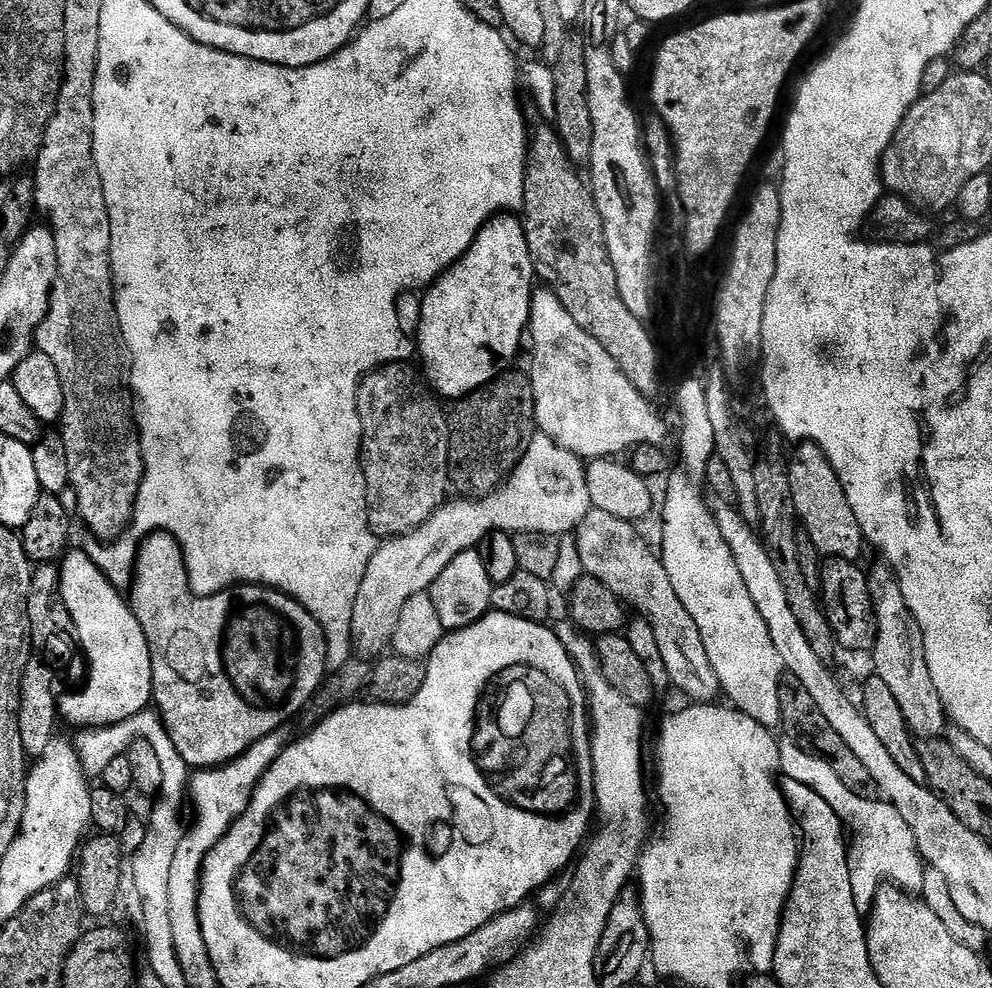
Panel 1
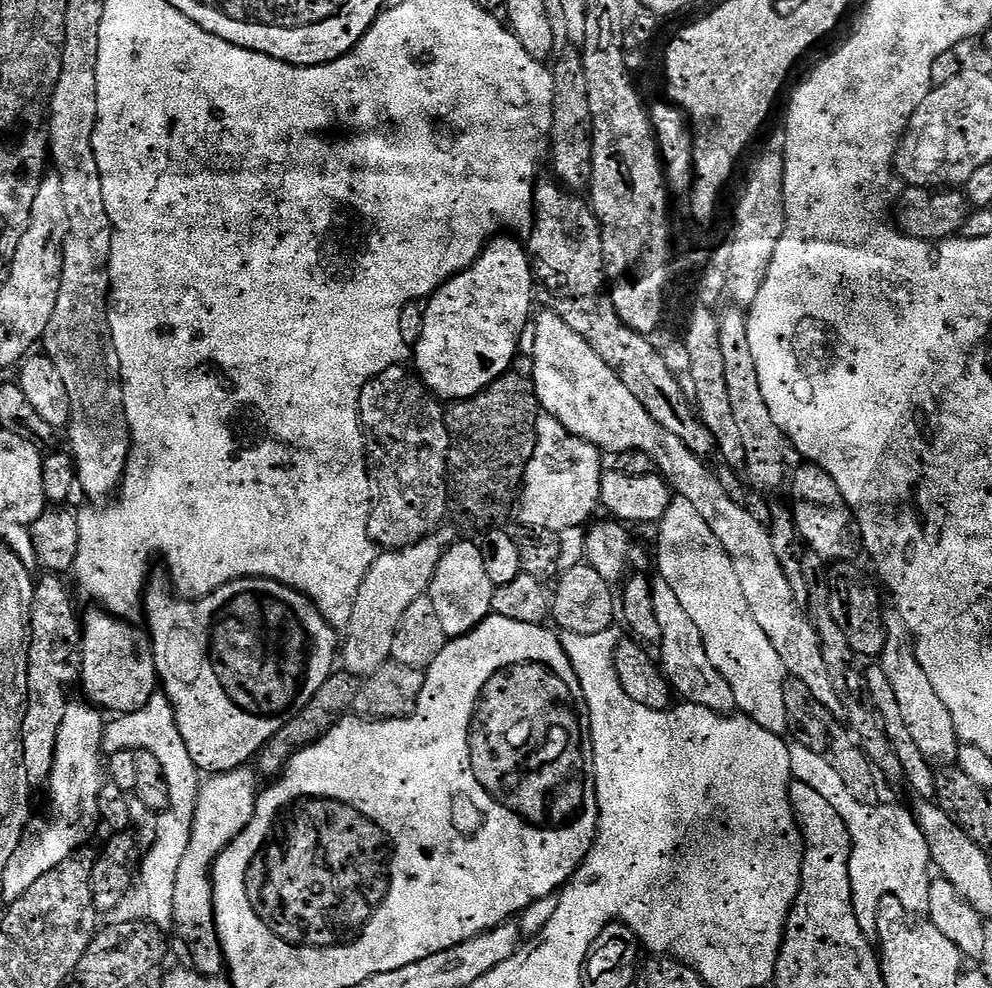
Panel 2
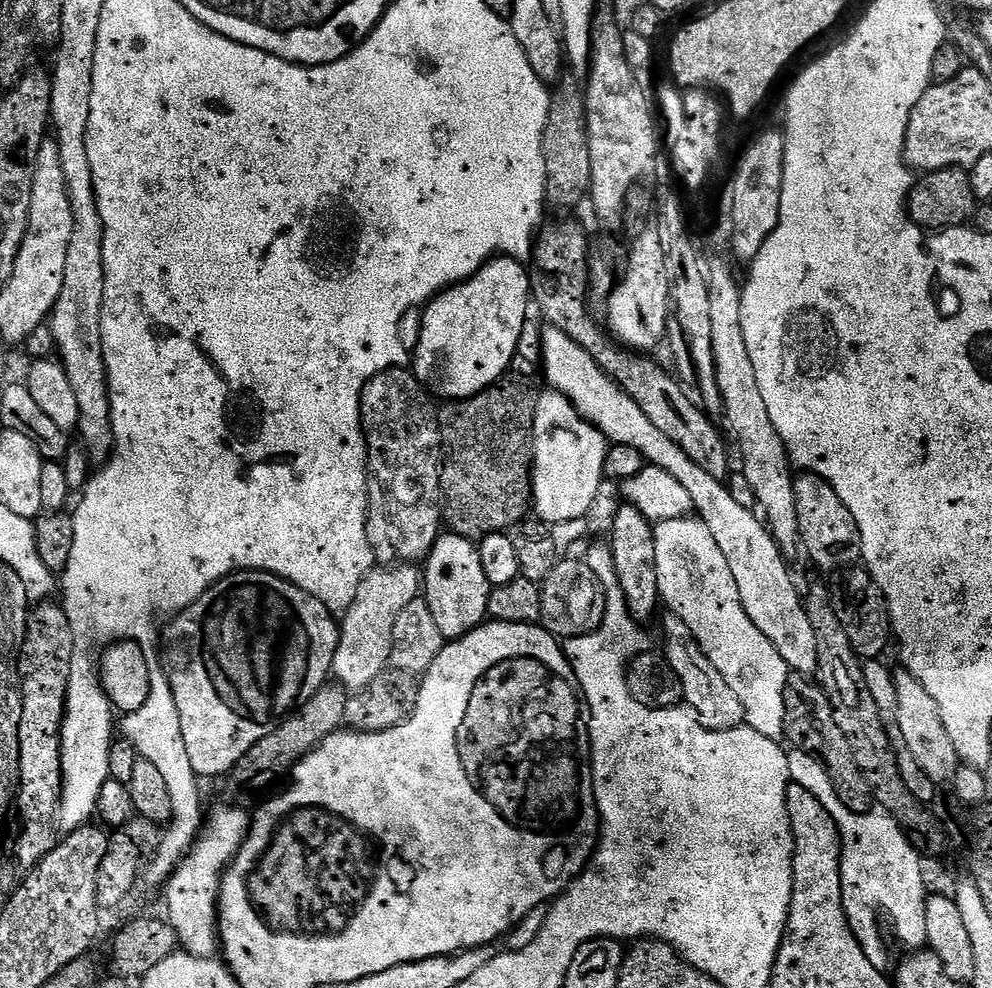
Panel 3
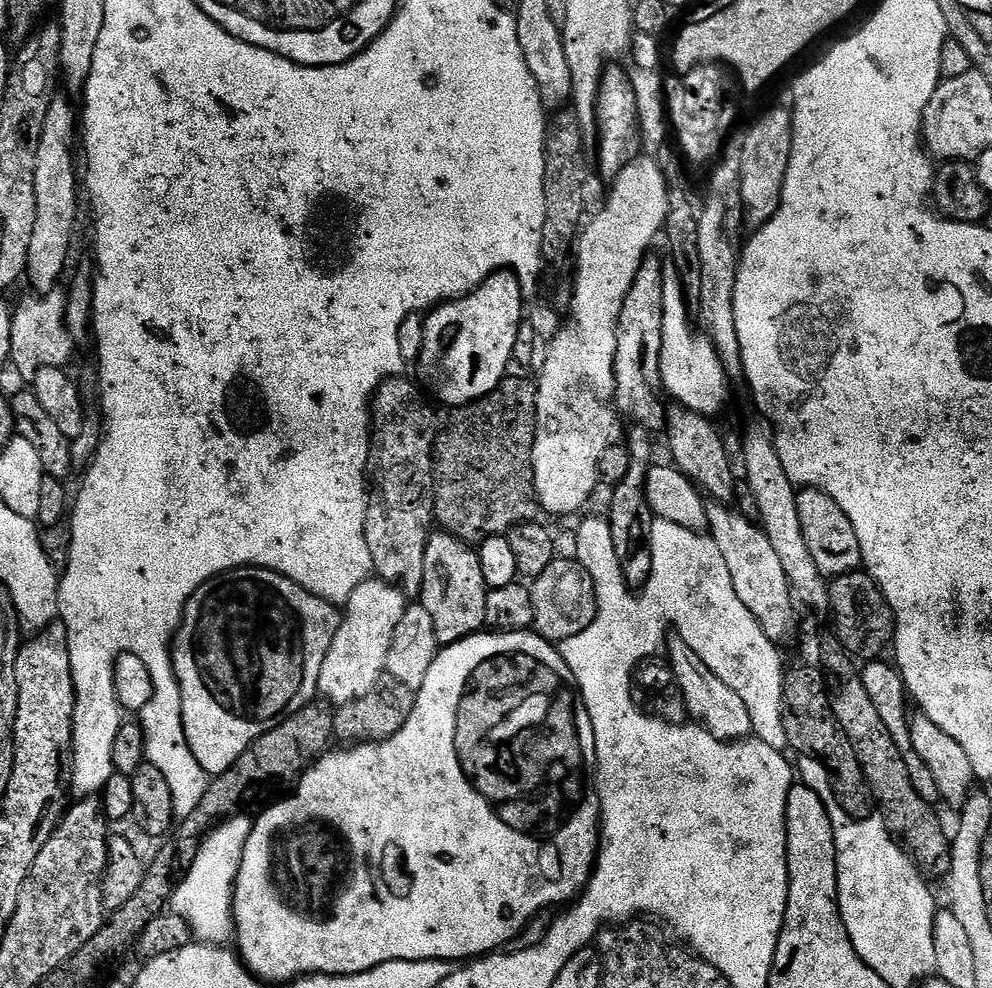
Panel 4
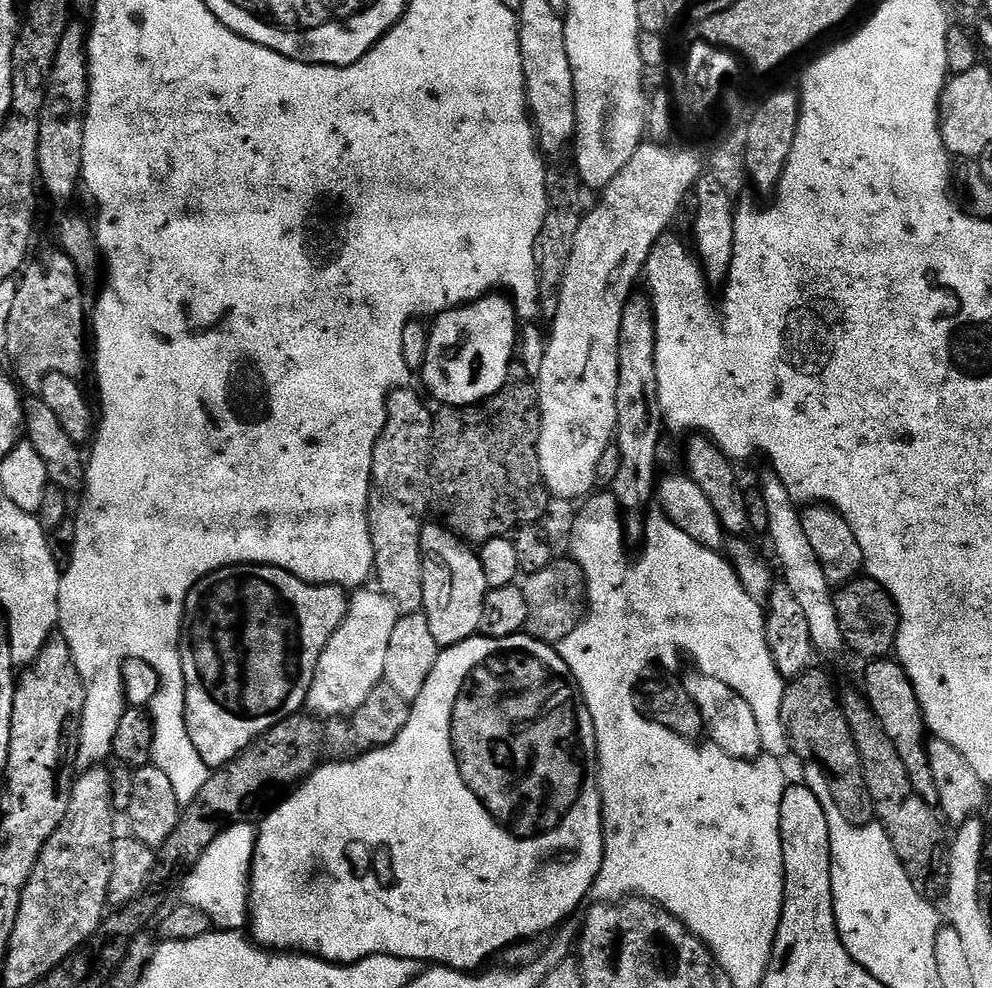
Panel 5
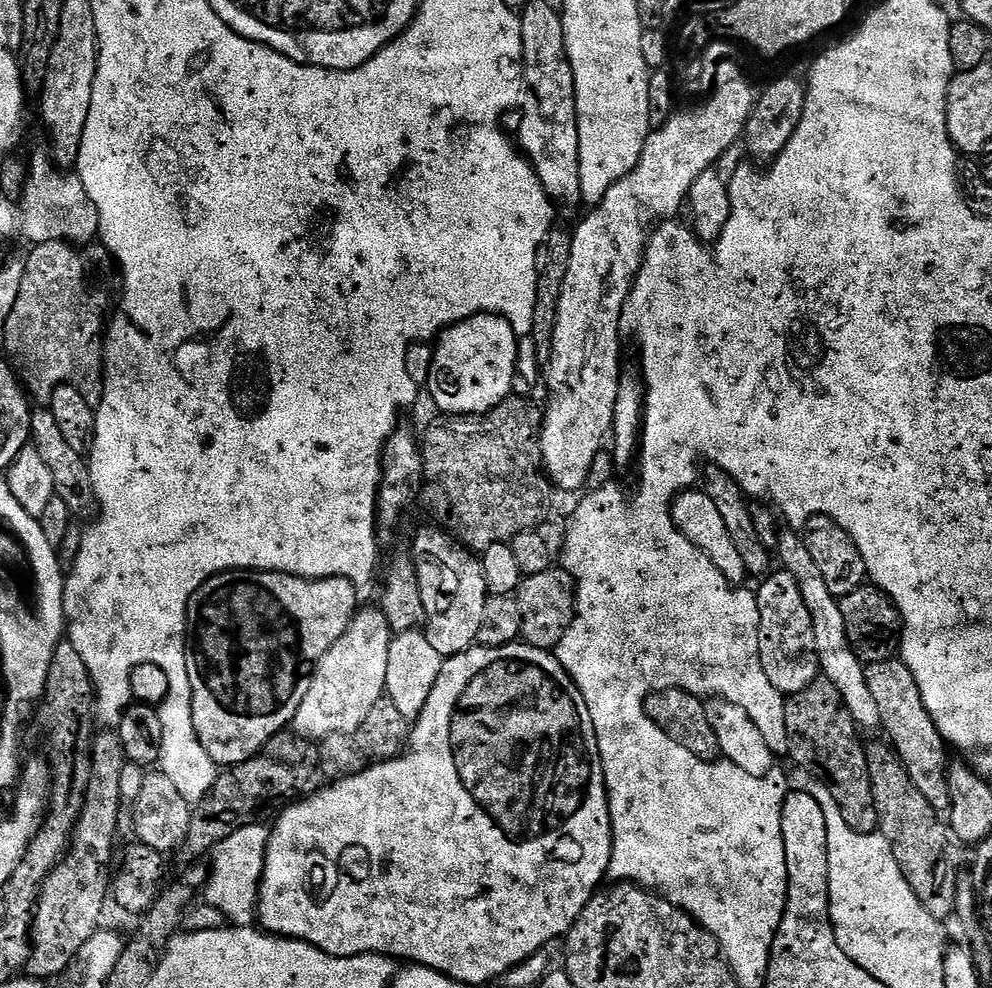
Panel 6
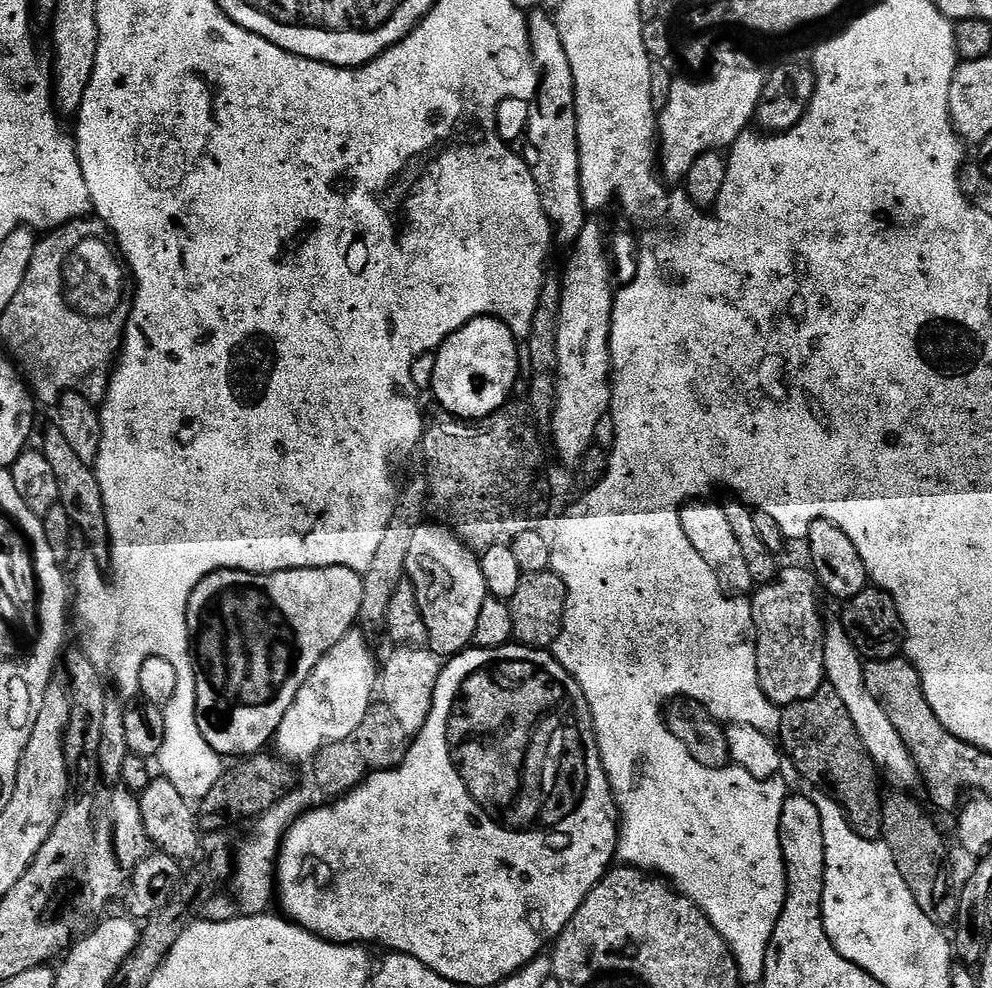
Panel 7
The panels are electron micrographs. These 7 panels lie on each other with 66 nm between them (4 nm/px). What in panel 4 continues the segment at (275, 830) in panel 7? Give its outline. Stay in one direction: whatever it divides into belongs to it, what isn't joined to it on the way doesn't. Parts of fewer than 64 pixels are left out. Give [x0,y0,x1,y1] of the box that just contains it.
[171,815,253,946]

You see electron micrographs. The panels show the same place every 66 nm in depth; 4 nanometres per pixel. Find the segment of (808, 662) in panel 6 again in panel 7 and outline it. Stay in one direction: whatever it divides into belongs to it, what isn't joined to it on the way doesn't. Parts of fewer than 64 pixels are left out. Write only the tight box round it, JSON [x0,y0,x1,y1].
[750,567,826,706]

